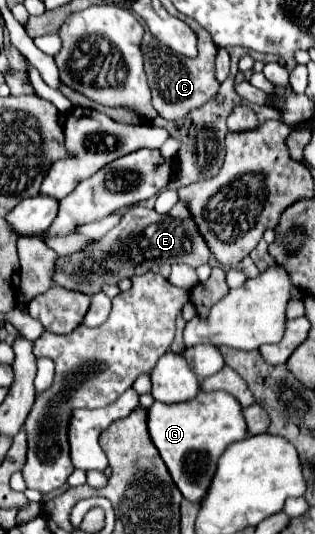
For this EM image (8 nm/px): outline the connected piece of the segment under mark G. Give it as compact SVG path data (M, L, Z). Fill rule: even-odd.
M199 393L183 405L153 403L147 411L147 431L165 461L175 485L187 501L201 501L213 473L217 459L227 445L241 441L247 435L239 403L229 393Z

